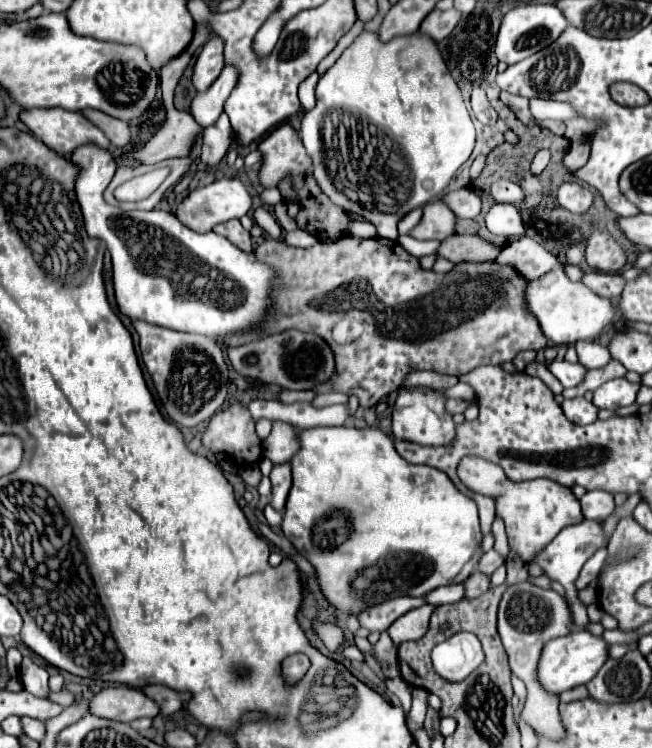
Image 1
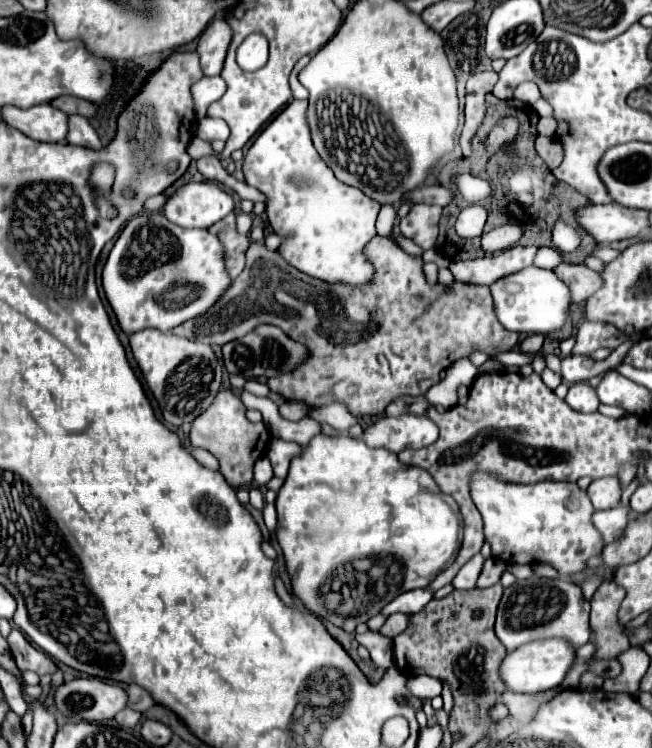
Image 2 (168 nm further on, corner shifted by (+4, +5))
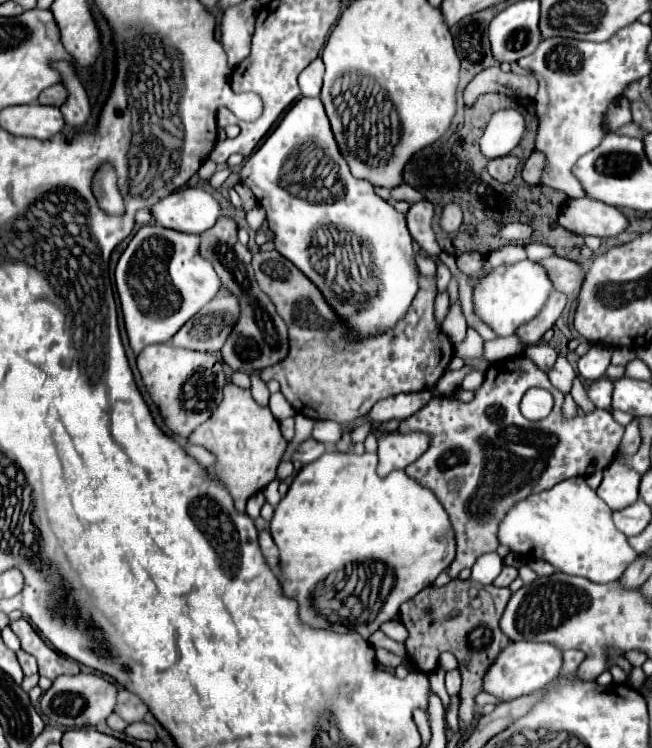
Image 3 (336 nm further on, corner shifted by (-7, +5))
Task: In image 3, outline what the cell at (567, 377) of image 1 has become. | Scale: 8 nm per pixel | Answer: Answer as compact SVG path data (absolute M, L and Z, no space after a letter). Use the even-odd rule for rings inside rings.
M592 344L592 348L578 360L578 372L584 380L598 380L610 366L612 350L604 344Z

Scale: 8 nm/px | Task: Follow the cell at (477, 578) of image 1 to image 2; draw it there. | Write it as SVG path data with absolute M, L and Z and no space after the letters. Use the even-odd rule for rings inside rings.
M489 558L483 566L483 572L481 572L479 580L477 580L477 588L489 588L489 586L497 584L501 574L505 572L505 568L507 568L507 564L501 562L499 558Z

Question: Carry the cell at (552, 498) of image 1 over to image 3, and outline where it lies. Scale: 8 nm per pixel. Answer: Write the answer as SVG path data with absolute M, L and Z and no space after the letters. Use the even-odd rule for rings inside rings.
M584 478L564 480L550 490L530 494L528 498L516 502L500 522L498 542L502 546L508 546L510 552L532 558L540 556L540 560L550 562L560 572L570 576L582 576L596 584L608 584L618 580L626 566L636 558L636 552L626 542L626 536L620 534L620 530L616 530L616 526L612 524L612 510L606 506L604 500L598 498L598 494L586 484Z

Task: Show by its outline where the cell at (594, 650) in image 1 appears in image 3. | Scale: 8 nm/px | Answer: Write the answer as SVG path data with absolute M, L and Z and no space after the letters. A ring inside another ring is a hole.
M510 642L506 650L502 650L500 658L488 670L488 678L484 678L484 692L490 692L502 700L514 700L518 696L532 694L544 686L548 686L562 668L562 650L548 642Z

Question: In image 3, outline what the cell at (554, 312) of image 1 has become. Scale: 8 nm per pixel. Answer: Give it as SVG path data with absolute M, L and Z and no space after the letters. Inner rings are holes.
M524 260L512 266L500 266L500 270L492 270L492 274L488 274L488 278L484 278L484 282L480 282L480 286L474 290L474 308L480 320L498 336L512 336L522 324L528 324L540 314L552 290L554 284L548 278L548 272L538 262Z

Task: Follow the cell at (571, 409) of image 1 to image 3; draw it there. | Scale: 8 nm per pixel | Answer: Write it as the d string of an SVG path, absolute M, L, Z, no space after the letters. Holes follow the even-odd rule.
M600 378L596 382L592 382L588 386L588 398L592 400L592 404L596 408L602 408L602 410L610 410L610 400L612 400L612 382L608 378Z

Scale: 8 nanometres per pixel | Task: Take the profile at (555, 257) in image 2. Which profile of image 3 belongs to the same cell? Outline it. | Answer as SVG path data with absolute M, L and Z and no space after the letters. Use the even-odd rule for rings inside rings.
M528 244L528 246L524 246L526 250L528 250L528 258L530 260L534 260L534 262L540 262L540 260L544 260L544 258L550 258L550 256L554 256L556 252L552 252L548 246L544 246L544 244Z

